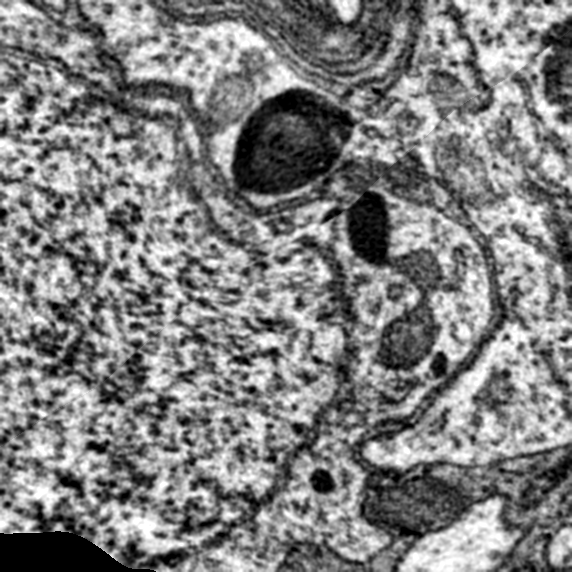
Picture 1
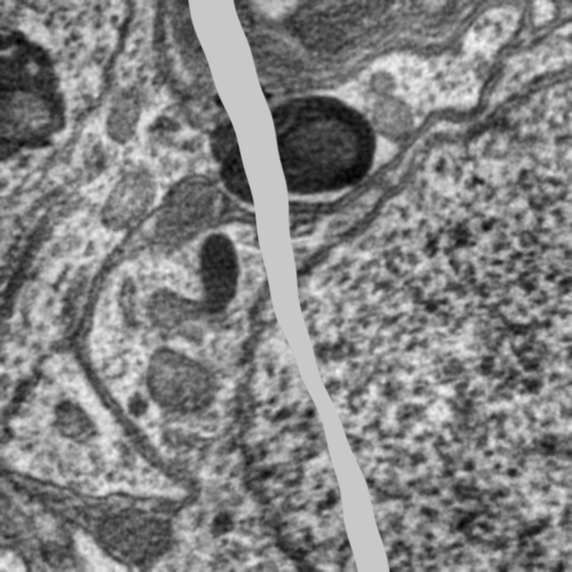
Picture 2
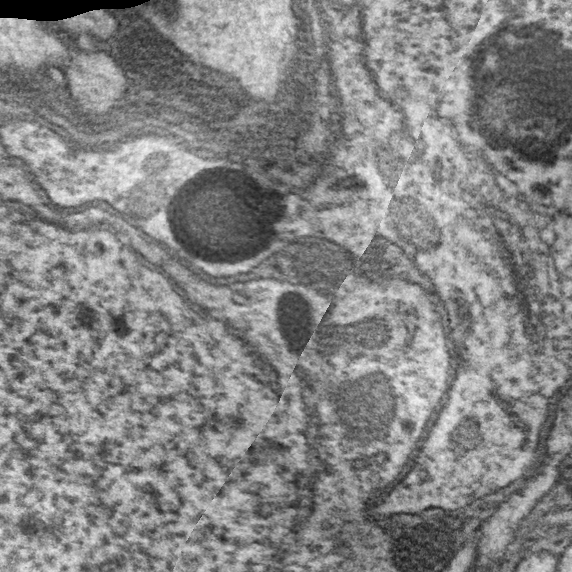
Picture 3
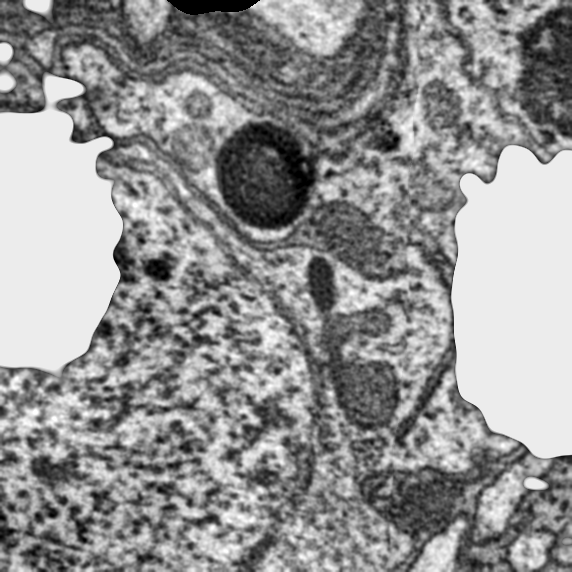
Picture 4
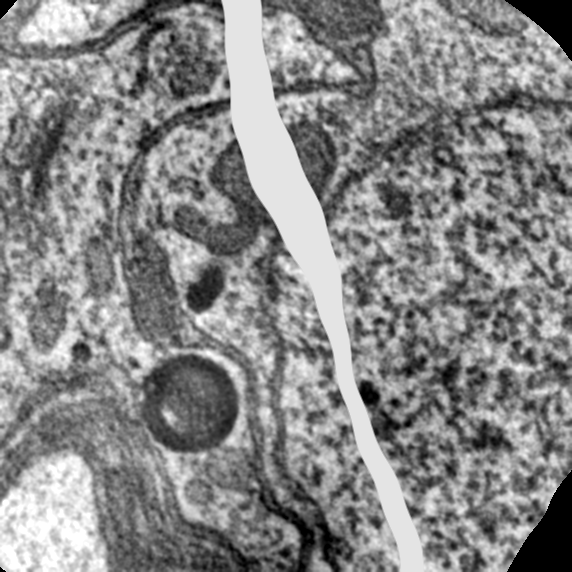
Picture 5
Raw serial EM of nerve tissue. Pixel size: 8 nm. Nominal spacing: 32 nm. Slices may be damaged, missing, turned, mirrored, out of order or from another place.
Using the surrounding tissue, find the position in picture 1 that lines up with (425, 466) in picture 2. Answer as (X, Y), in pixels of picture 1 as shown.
(175, 426)

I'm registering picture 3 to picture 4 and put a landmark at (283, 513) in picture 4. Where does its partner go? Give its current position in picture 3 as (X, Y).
(284, 544)

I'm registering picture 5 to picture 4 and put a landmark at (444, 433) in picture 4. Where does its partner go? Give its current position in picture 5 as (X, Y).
(279, 53)

